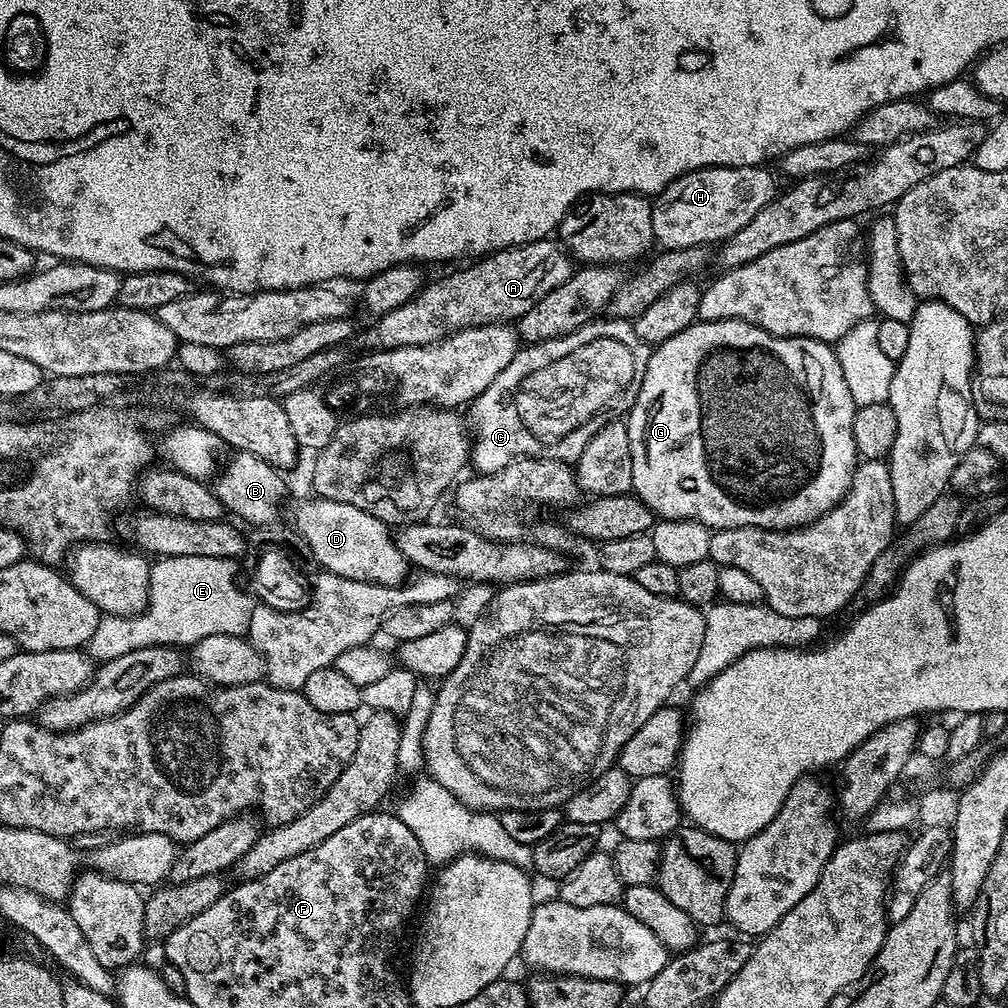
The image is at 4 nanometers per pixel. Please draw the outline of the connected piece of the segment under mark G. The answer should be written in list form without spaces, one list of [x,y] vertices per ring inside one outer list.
[[[700,320],[686,330],[682,330],[682,334],[674,334],[674,338],[666,338],[666,342],[657,344],[651,349],[646,374],[642,378],[642,386],[638,390],[638,398],[634,402],[634,406],[626,413],[626,423],[630,434],[630,458],[632,459],[632,492],[639,496],[642,502],[646,502],[646,506],[650,506],[650,510],[655,512],[660,520],[696,520],[699,524],[705,524],[713,530],[754,526],[755,528],[765,528],[771,532],[787,532],[806,524],[812,524],[818,518],[825,516],[831,508],[835,508],[837,502],[847,494],[848,488],[852,484],[852,476],[855,475],[858,467],[858,453],[854,440],[854,418],[857,407],[850,394],[850,386],[846,386],[846,378],[842,378],[842,366],[838,366],[836,349],[831,343],[801,336],[771,336],[766,330],[741,320]]]

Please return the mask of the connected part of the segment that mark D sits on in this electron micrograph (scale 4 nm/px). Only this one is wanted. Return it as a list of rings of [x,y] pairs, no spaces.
[[[311,499],[302,501],[293,510],[291,523],[298,535],[306,540],[316,564],[323,571],[333,572],[342,578],[386,586],[403,584],[409,579],[408,559],[402,550],[398,550],[389,525],[374,518],[374,514],[366,514],[366,510],[358,510],[358,506],[350,506],[346,502]]]

